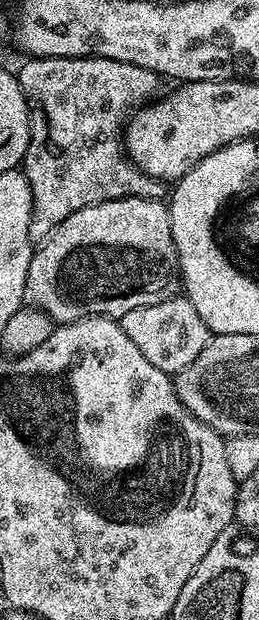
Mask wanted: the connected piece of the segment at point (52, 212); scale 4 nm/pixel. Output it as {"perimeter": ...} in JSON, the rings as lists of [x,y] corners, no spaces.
{"perimeter":[[[32,57],[27,62],[28,64],[18,71],[18,78],[32,120],[32,136],[24,154],[22,170],[32,194],[30,237],[33,244],[43,243],[50,232],[58,225],[62,225],[62,221],[66,221],[70,213],[78,213],[78,209],[86,209],[90,205],[115,199],[163,200],[166,195],[165,184],[150,177],[145,171],[139,171],[128,158],[122,142],[122,132],[130,112],[157,98],[156,90],[162,83],[161,76],[133,63],[99,57],[86,59]]]}

